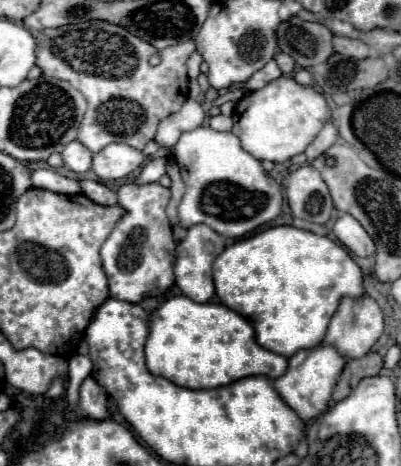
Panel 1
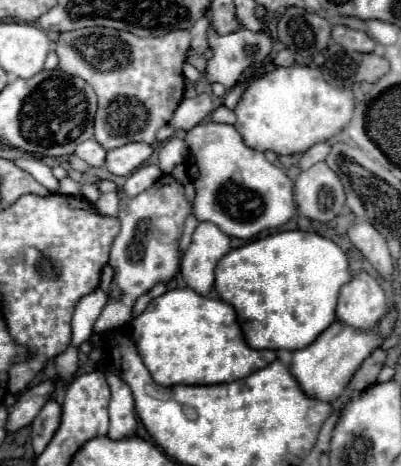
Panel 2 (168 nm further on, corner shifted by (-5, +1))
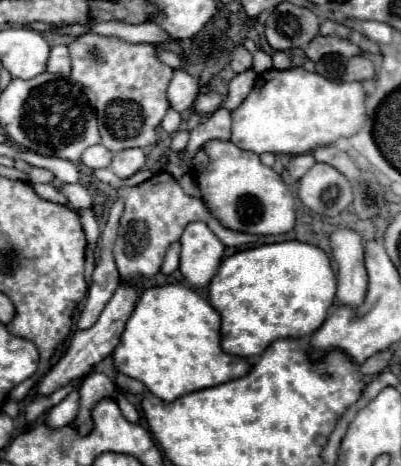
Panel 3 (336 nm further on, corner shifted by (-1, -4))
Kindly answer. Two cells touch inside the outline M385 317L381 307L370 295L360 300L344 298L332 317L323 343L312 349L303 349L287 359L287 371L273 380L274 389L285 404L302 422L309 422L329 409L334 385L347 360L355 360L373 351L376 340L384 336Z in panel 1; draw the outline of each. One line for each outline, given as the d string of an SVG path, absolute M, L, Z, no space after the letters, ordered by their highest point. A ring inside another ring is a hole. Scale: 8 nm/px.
M364 295L360 300L344 298L332 317L326 335L323 339L324 345L330 345L344 359L355 360L366 356L368 352L373 351L376 346L376 340L384 336L385 317L381 307L370 295Z
M323 343L312 349L303 349L287 359L287 371L273 380L274 389L285 404L294 411L302 422L309 422L329 409L334 385L344 369L347 359L330 345Z

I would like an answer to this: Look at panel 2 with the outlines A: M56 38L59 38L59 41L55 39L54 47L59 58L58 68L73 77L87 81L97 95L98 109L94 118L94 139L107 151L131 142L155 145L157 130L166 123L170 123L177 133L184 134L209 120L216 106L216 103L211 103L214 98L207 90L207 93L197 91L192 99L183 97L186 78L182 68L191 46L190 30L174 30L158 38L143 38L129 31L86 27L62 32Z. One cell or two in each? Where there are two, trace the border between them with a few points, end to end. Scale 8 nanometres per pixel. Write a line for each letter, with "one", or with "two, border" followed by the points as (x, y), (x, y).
A: two, border (184, 98), (172, 112), (170, 122)

